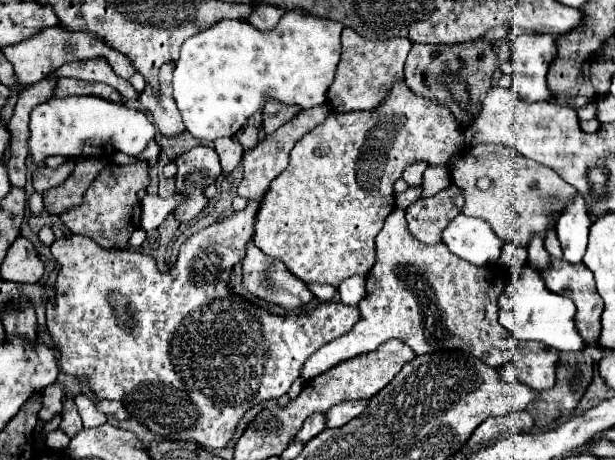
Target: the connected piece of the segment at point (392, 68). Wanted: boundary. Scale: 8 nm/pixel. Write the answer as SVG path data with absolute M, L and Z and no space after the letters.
M354 29L342 31L342 59L336 69L336 79L328 89L328 105L334 113L342 111L372 111L386 101L396 81L404 79L404 63L412 41L406 37L370 41L360 37Z

